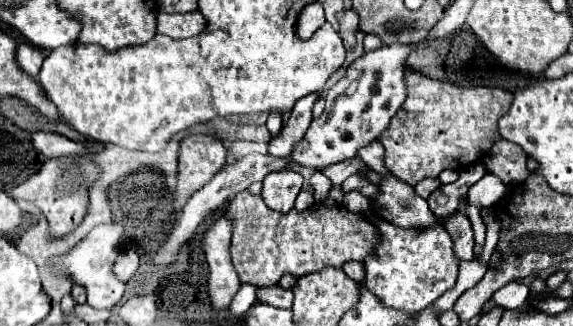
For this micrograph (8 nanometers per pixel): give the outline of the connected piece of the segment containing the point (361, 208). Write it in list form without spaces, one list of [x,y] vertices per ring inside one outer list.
[[[356,190],[344,194],[344,202],[342,204],[354,214],[368,214],[370,212],[370,200],[366,196],[362,196],[360,192],[356,192]]]

